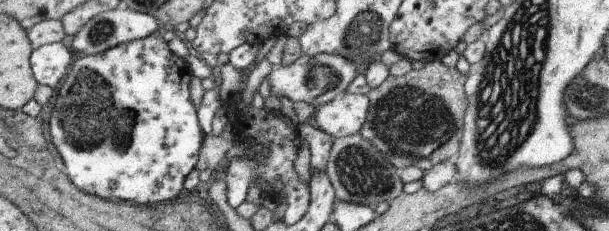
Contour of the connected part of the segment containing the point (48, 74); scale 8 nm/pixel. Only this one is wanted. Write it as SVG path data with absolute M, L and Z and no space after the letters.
M68 42L43 45L34 49L32 55L32 71L39 84L55 88L67 74L69 66L76 59L76 54Z

